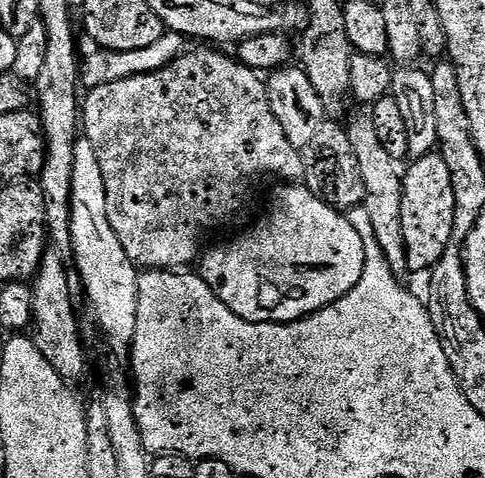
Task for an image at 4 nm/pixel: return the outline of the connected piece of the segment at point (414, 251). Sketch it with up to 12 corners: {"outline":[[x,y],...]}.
{"outline":[[440,153],[404,168],[408,270],[447,249],[455,189]]}

